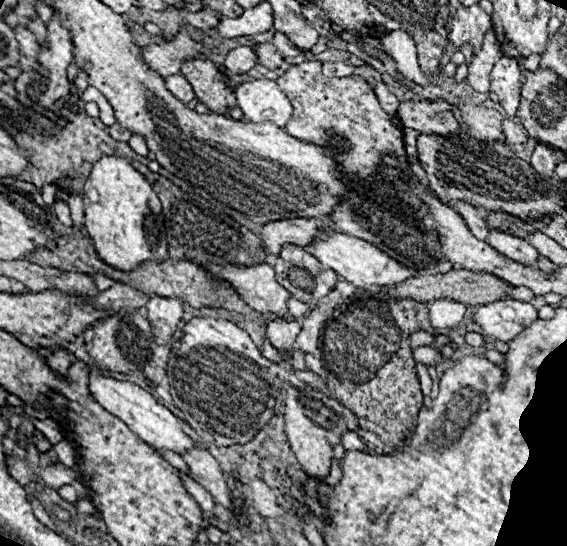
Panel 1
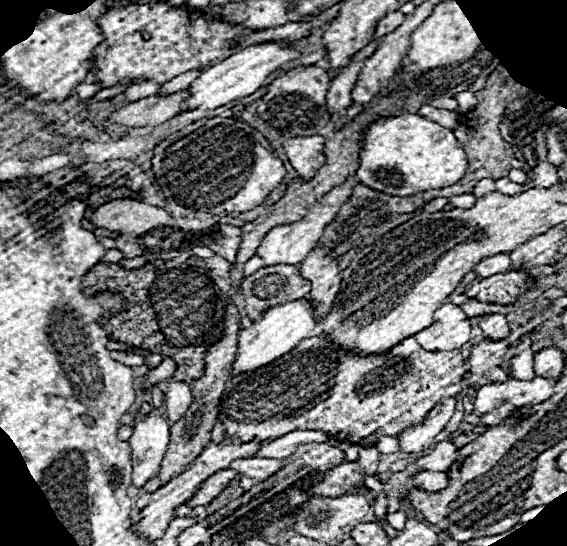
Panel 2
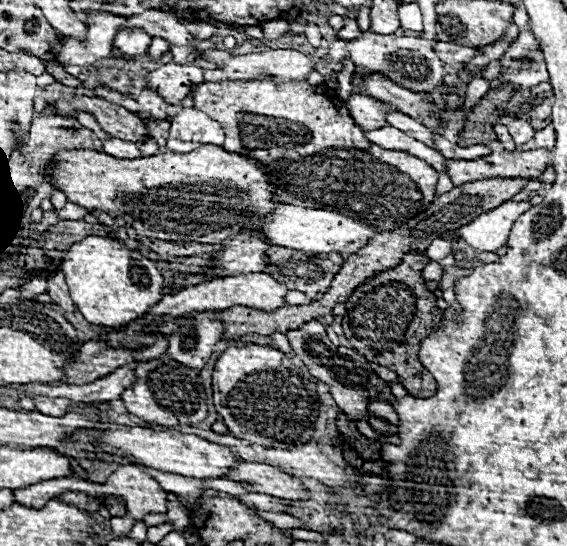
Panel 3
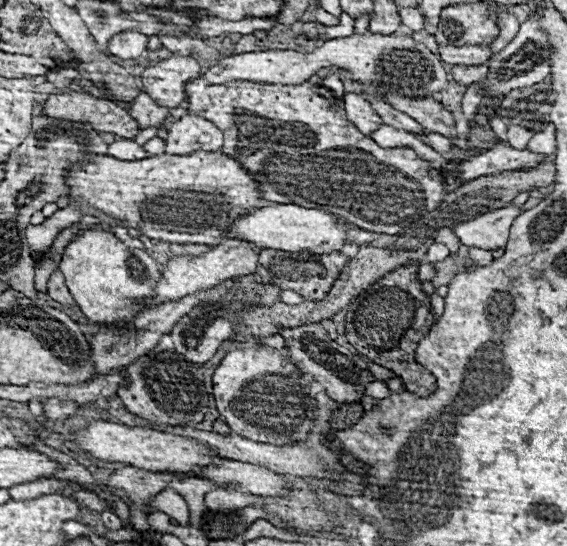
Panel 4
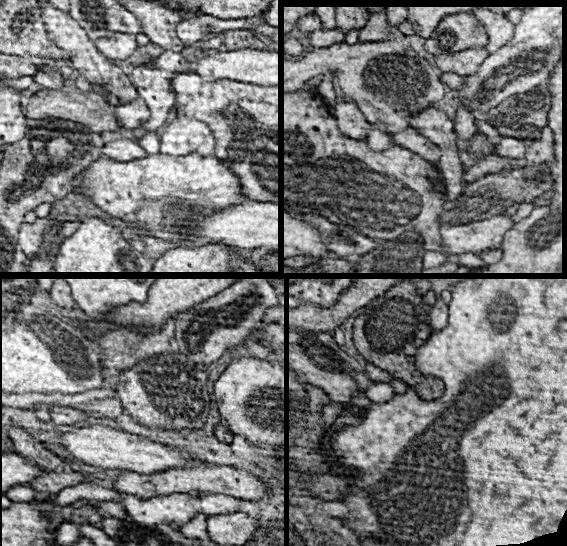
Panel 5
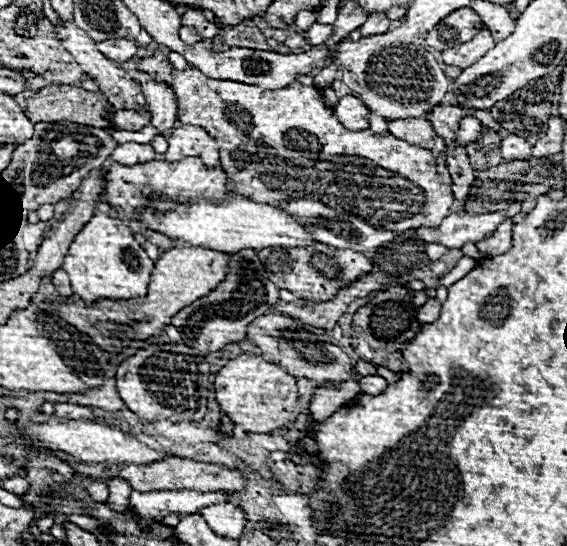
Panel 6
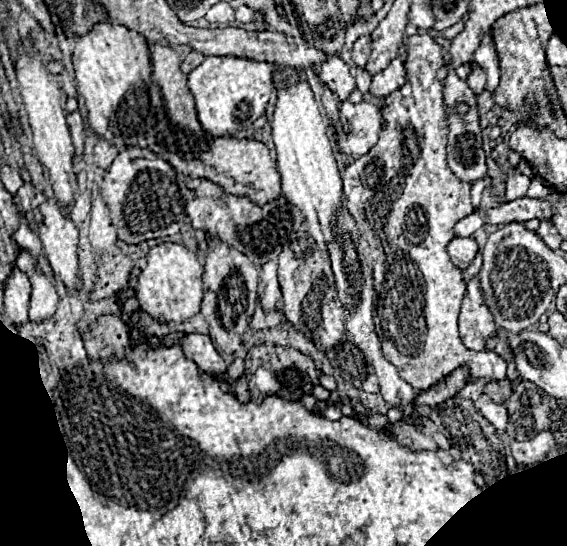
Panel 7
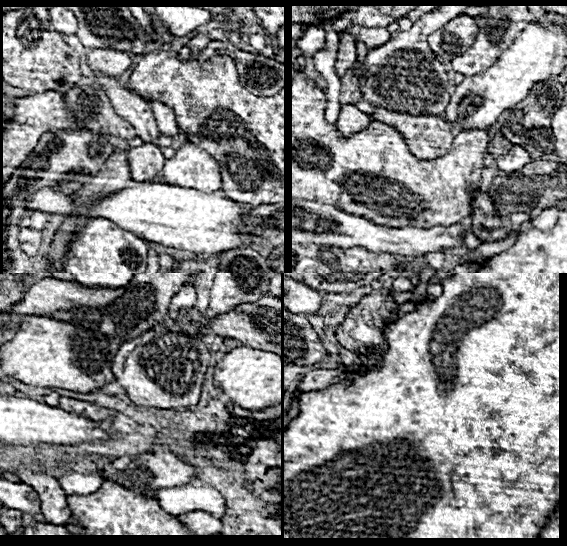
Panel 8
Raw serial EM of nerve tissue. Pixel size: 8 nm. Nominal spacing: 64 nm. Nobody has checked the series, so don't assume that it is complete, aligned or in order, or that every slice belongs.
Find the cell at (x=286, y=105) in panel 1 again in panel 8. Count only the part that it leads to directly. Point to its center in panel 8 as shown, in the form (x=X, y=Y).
(x=192, y=168)

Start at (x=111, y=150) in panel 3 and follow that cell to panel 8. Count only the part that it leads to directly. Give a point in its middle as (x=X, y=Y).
(x=147, y=162)

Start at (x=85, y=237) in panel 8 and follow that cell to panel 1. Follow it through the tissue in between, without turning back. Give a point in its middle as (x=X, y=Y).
(x=123, y=218)

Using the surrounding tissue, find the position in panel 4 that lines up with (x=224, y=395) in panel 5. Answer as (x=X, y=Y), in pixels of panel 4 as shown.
(x=223, y=389)

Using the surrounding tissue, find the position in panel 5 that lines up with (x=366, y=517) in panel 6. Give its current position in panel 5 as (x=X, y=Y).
(x=371, y=523)

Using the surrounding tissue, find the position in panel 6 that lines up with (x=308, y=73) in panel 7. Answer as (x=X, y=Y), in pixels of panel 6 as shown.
(x=122, y=179)

